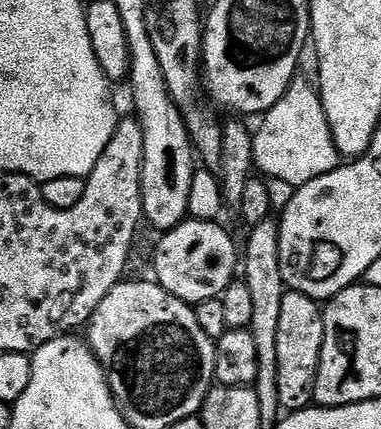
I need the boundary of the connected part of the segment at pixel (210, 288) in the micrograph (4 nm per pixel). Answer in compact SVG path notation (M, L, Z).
M187 218L160 235L161 240L153 256L154 281L190 306L222 297L236 277L239 251L230 234L219 224L210 219Z

